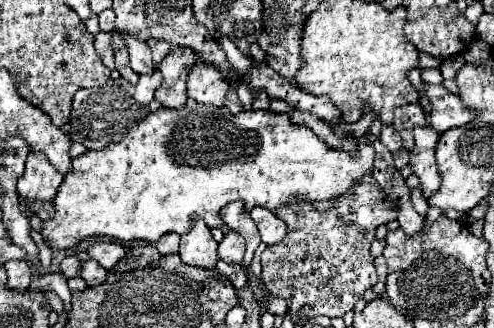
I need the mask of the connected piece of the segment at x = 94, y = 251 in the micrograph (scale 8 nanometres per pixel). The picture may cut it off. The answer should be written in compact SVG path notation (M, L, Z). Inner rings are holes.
M95 242L95 244L87 246L87 252L95 262L99 262L107 270L113 268L125 254L121 244L117 244L117 242Z

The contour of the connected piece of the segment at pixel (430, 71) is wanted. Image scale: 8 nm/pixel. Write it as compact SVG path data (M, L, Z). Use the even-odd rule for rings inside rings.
M425 68L421 72L421 79L423 82L436 85L442 83L443 76L441 76L439 68Z

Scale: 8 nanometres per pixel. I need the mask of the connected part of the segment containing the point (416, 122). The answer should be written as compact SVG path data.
M407 104L395 110L395 122L393 126L397 128L397 132L403 138L403 146L407 150L413 148L413 128L415 126L427 126L427 116L421 108L421 104Z

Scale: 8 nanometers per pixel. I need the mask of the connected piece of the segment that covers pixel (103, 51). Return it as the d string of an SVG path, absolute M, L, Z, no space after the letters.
M97 32L97 34L95 34L95 50L97 50L97 54L101 56L103 64L105 64L109 70L115 70L111 38L113 38L113 36L111 36L109 32Z

